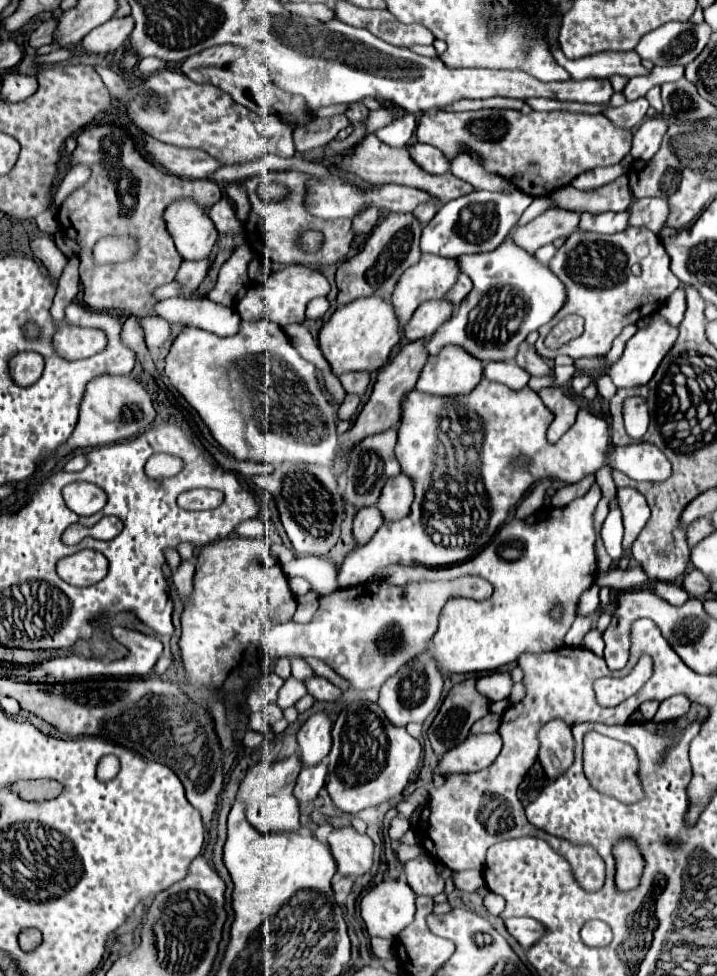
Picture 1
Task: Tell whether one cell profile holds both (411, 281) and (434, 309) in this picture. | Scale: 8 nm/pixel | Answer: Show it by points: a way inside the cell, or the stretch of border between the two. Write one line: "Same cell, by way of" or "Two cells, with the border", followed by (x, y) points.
Two cells, with the border (401, 328), (413, 317), (413, 314), (417, 311), (417, 308), (421, 306), (421, 304), (424, 304), (429, 300), (438, 300), (444, 298)

